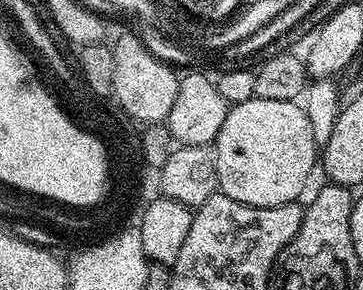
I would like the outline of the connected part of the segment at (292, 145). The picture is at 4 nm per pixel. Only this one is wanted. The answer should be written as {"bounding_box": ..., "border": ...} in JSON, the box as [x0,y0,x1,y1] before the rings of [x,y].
{"bounding_box":[214,96,318,207],"border":[[[254,96],[229,108],[226,123],[222,123],[222,131],[218,131],[214,142],[214,156],[219,192],[230,199],[238,199],[238,203],[254,207],[278,207],[297,200],[301,196],[299,193],[307,187],[308,176],[312,168],[316,169],[318,165],[318,146],[314,139],[314,127],[310,127],[303,104]]]}

